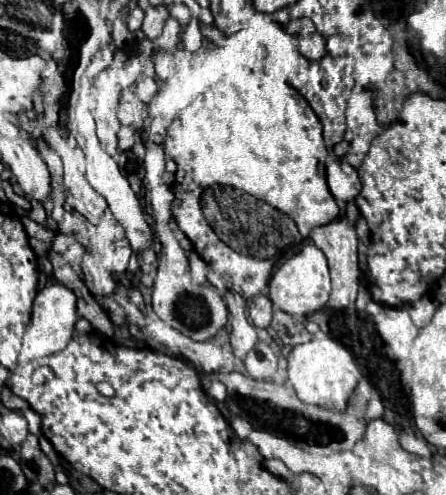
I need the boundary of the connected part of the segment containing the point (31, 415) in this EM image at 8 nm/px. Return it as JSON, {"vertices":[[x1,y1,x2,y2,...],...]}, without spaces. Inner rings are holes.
{"vertices":[[24,409,20,415,26,419,26,423,28,423,28,431,30,431,32,435,40,437,40,435,42,435,42,429,40,429,40,419,38,419,38,415,36,415,32,409]]}

